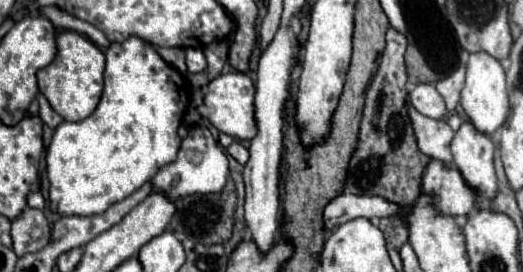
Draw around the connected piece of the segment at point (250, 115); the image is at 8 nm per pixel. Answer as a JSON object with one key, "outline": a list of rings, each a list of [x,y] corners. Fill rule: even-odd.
{"outline":[[[228,72],[220,74],[208,84],[208,92],[204,96],[204,104],[210,108],[210,124],[216,126],[216,130],[240,138],[250,140],[256,134],[256,122],[254,122],[254,82],[244,72]]]}

